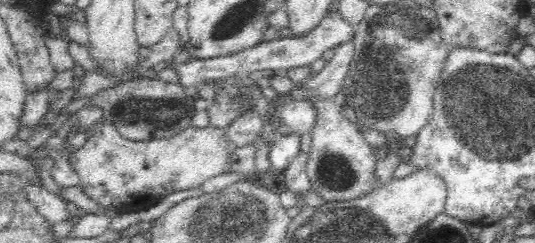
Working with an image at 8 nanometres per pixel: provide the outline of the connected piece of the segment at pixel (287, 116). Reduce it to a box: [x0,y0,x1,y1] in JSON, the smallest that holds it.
[274,98,316,135]

